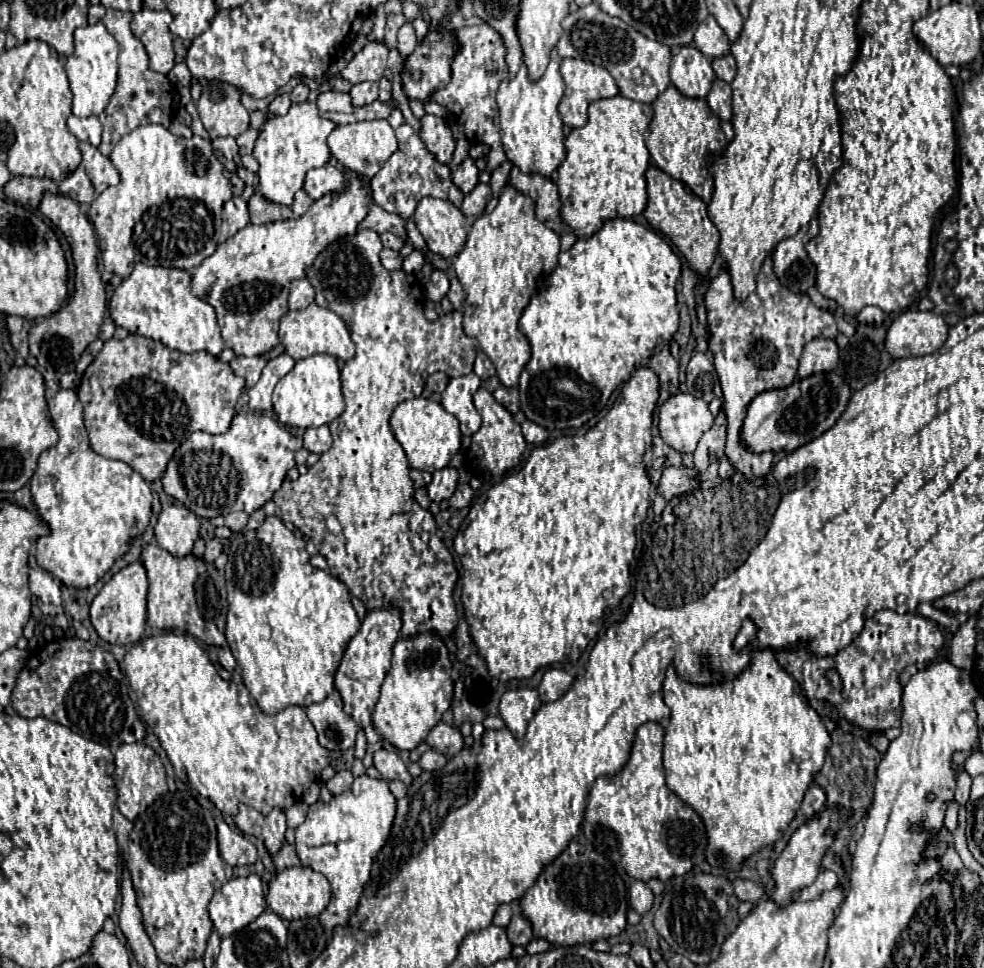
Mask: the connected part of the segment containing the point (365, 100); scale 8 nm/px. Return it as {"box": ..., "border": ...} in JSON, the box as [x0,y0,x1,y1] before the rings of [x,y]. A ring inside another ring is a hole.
{"box":[351,81,377,105],"border":[[[365,81],[365,83],[359,83],[359,85],[353,85],[351,89],[351,101],[353,105],[369,105],[377,99],[377,83],[371,83],[371,81]]]}

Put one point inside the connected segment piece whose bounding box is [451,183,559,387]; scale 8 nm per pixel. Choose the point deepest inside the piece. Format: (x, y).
(507, 250)

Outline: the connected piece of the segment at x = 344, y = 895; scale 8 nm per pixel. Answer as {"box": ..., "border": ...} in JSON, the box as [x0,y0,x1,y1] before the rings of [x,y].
{"box":[295,775,395,935],"border":[[[361,775],[347,791],[335,795],[329,803],[313,803],[305,821],[295,829],[295,853],[301,865],[323,873],[331,885],[330,902],[319,916],[327,935],[332,935],[337,925],[347,925],[349,913],[357,907],[363,885],[369,879],[371,863],[389,837],[393,817],[395,797],[389,785],[383,779]]]}

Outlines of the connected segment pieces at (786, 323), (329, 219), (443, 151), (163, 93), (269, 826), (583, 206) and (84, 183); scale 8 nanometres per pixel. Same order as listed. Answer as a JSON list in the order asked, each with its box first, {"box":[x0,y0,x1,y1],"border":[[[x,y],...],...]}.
[{"box":[705,255,839,479],"border":[[[771,255],[761,267],[757,289],[745,301],[735,299],[729,271],[723,267],[719,275],[709,281],[705,309],[709,323],[709,351],[713,353],[715,371],[723,389],[723,409],[727,411],[725,455],[747,479],[763,477],[771,469],[773,453],[753,453],[743,443],[741,427],[745,419],[745,405],[749,405],[757,393],[765,393],[765,389],[783,389],[785,385],[791,385],[805,343],[817,337],[835,339],[839,333],[835,319],[831,313],[817,307],[807,293],[793,293],[785,289],[773,271]]]},{"box":[191,179,371,357],"border":[[[351,179],[343,193],[321,197],[301,219],[273,221],[269,225],[249,223],[191,271],[191,293],[215,309],[223,341],[235,355],[253,357],[279,345],[279,319],[289,311],[289,283],[305,277],[315,257],[331,241],[357,231],[357,225],[367,215],[369,201],[371,197],[361,179]]]},{"box":[419,115,455,165],"border":[[[425,115],[421,117],[421,131],[419,131],[421,141],[437,157],[439,163],[443,165],[453,165],[453,151],[455,151],[455,141],[451,135],[451,129],[445,125],[441,117],[435,115]]]},{"box":[99,9,177,155],"border":[[[107,9],[103,23],[107,31],[117,39],[119,43],[119,81],[117,89],[105,107],[105,113],[99,115],[99,121],[103,123],[103,141],[99,145],[99,151],[103,155],[109,155],[113,147],[131,133],[137,125],[143,123],[163,123],[166,128],[174,118],[174,96],[177,93],[175,86],[168,80],[166,75],[157,73],[149,67],[149,57],[145,53],[145,47],[141,45],[139,37],[133,37],[131,31],[131,19],[133,13],[123,13],[123,11],[111,11]]]},{"box":[261,807,285,853],"border":[[[275,807],[267,817],[265,817],[265,825],[263,825],[263,833],[261,839],[265,841],[265,847],[269,849],[269,853],[275,853],[283,841],[285,841],[285,811]]]},{"box":[557,95,653,239],"border":[[[623,95],[599,99],[589,105],[589,121],[585,127],[573,129],[565,141],[565,159],[557,169],[557,189],[561,195],[561,217],[573,229],[579,239],[587,239],[609,219],[629,219],[639,215],[647,205],[647,181],[645,173],[651,167],[651,157],[645,147],[645,131],[653,119],[653,107],[649,103],[633,101]]]},{"box":[57,167,95,205],"border":[[[79,167],[77,171],[73,171],[69,177],[65,177],[63,181],[57,183],[59,193],[73,197],[73,201],[77,201],[79,205],[91,205],[91,201],[95,199],[95,189],[87,177],[87,173]]]}]

